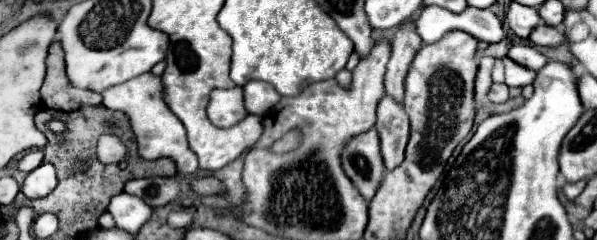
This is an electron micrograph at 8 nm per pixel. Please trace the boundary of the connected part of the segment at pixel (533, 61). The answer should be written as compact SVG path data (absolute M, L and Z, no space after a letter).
M518 44L518 46L512 46L506 54L508 58L512 58L516 64L528 68L528 70L540 70L548 60L546 56L542 56L538 50L534 50L532 46L524 46L524 44Z

